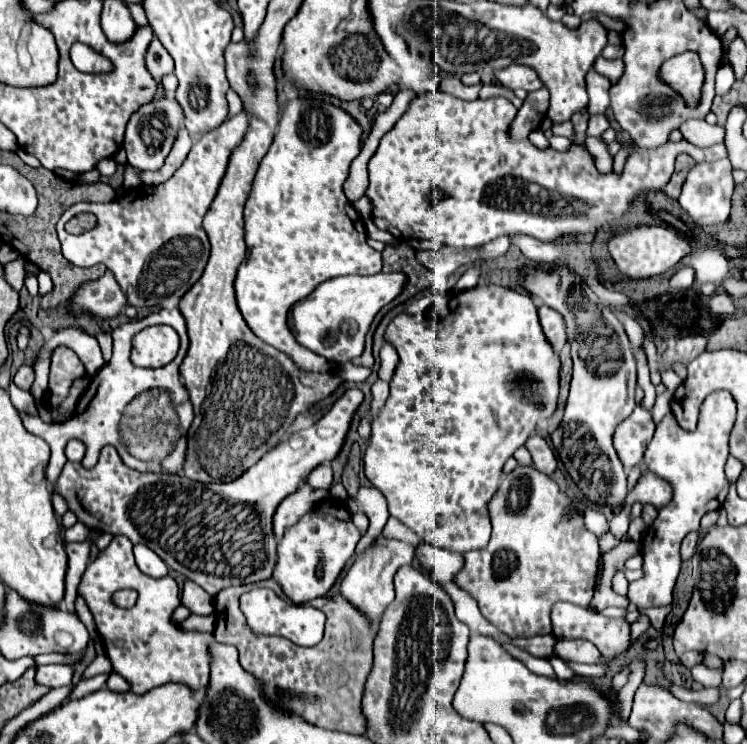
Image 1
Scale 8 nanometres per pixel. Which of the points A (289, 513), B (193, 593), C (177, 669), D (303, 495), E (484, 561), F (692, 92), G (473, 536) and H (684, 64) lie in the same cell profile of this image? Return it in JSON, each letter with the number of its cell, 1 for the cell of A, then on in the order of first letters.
{"A":1,"B":2,"C":3,"D":1,"E":4,"F":5,"G":6,"H":5}

